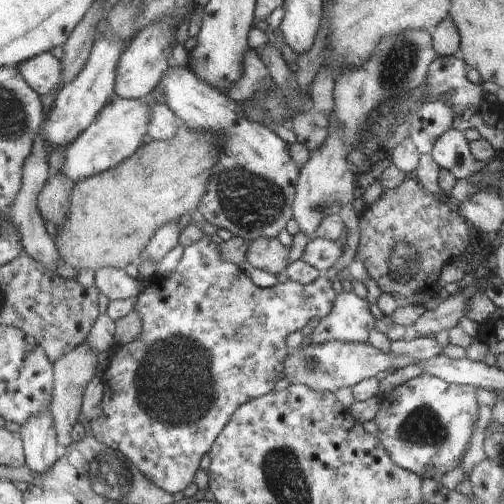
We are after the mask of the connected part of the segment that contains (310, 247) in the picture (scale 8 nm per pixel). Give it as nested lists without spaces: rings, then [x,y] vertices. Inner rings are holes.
[[[325,238],[311,239],[306,245],[301,260],[316,267],[320,273],[329,273],[336,267],[344,250],[344,239],[332,242]]]

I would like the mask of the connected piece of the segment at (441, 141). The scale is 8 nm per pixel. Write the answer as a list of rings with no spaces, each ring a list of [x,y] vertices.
[[[454,127],[438,137],[431,155],[440,169],[446,169],[456,179],[467,179],[488,163],[474,158],[469,139]]]

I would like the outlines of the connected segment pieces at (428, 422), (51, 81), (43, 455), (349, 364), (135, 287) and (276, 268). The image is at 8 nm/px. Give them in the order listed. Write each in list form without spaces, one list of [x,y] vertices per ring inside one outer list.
[[[422,373],[396,386],[380,400],[380,410],[374,422],[378,426],[378,438],[394,463],[422,475],[422,479],[438,481],[444,474],[458,468],[476,424],[476,387],[450,384]]]
[[[44,53],[19,66],[30,86],[38,90],[41,95],[50,96],[52,92],[57,95],[64,90],[64,64],[54,54]]]
[[[52,411],[34,416],[20,431],[24,434],[30,469],[38,474],[48,474],[58,464],[64,451],[59,444]]]
[[[330,340],[322,344],[307,344],[290,350],[290,358],[286,358],[286,374],[289,384],[304,384],[312,390],[336,392],[341,388],[357,385],[358,382],[374,378],[376,374],[390,370],[390,368],[404,368],[413,364],[414,360],[408,356],[394,356],[391,352],[384,354],[370,343],[340,342]]]
[[[111,266],[95,271],[95,280],[98,288],[111,301],[138,298],[146,289],[145,281],[139,277],[134,278]]]
[[[260,237],[250,244],[250,265],[268,271],[275,277],[289,265],[288,255],[289,247],[284,246],[277,238]]]

